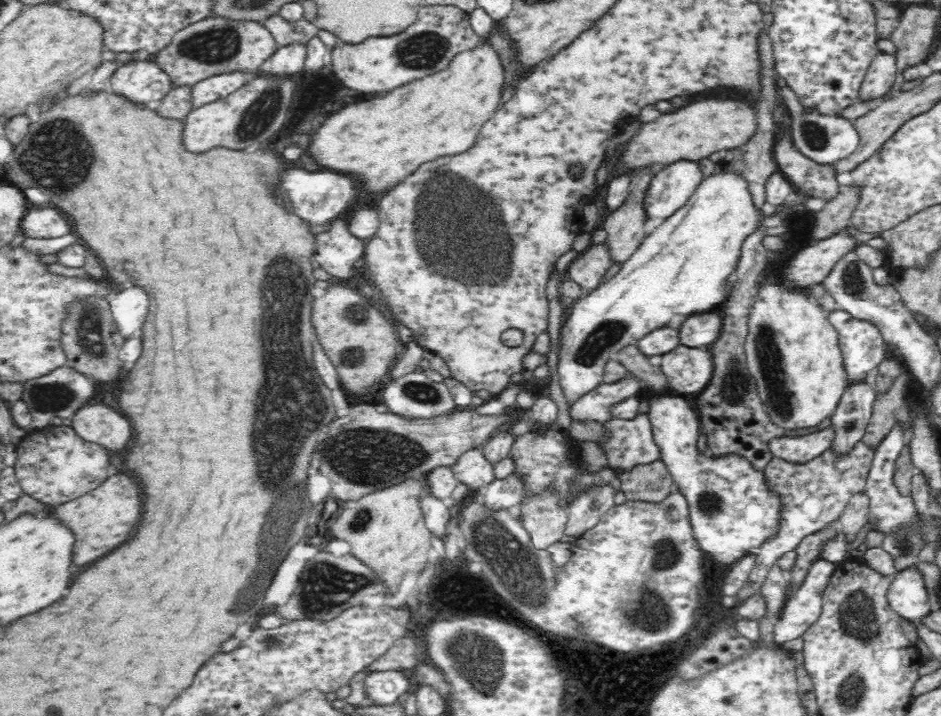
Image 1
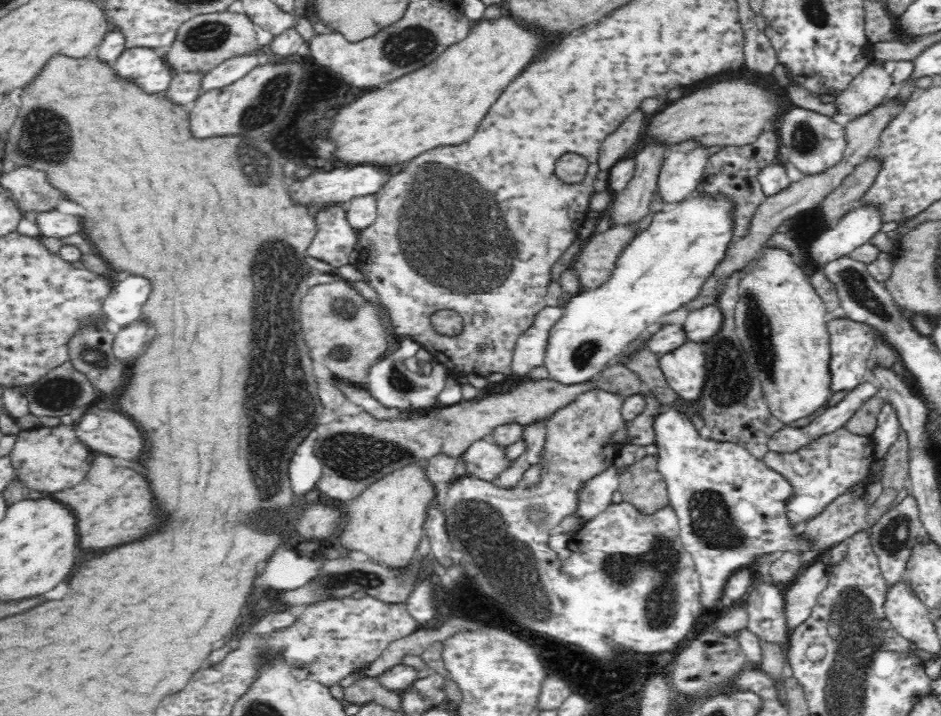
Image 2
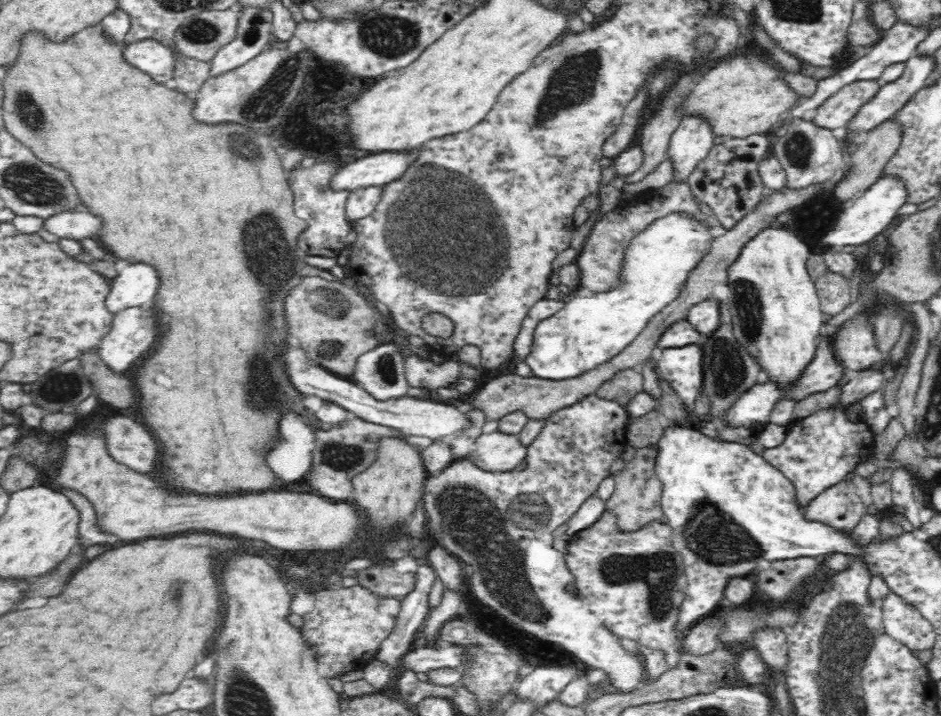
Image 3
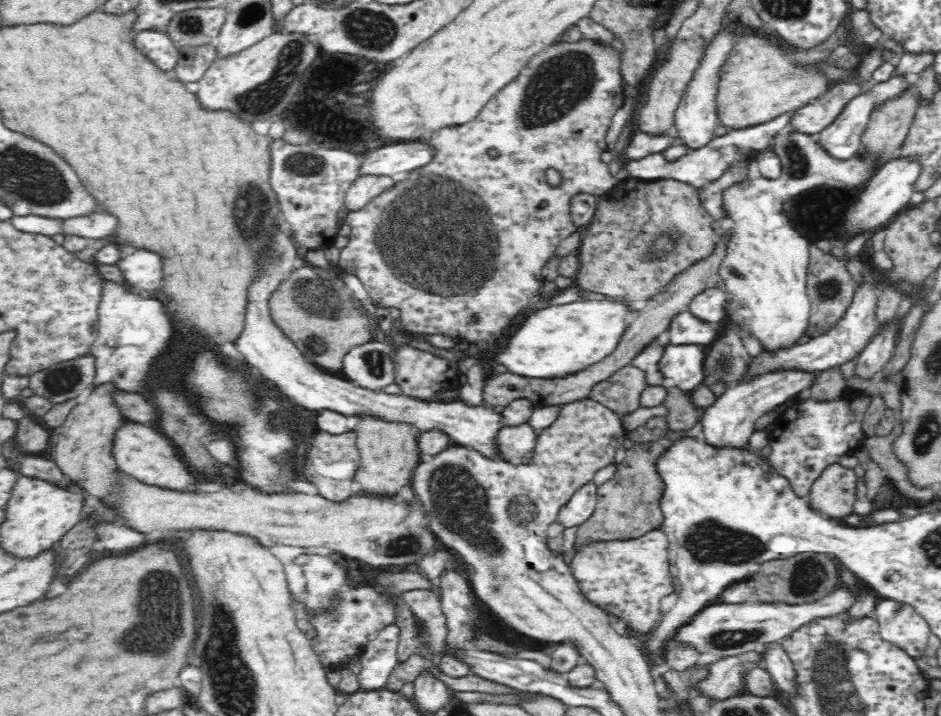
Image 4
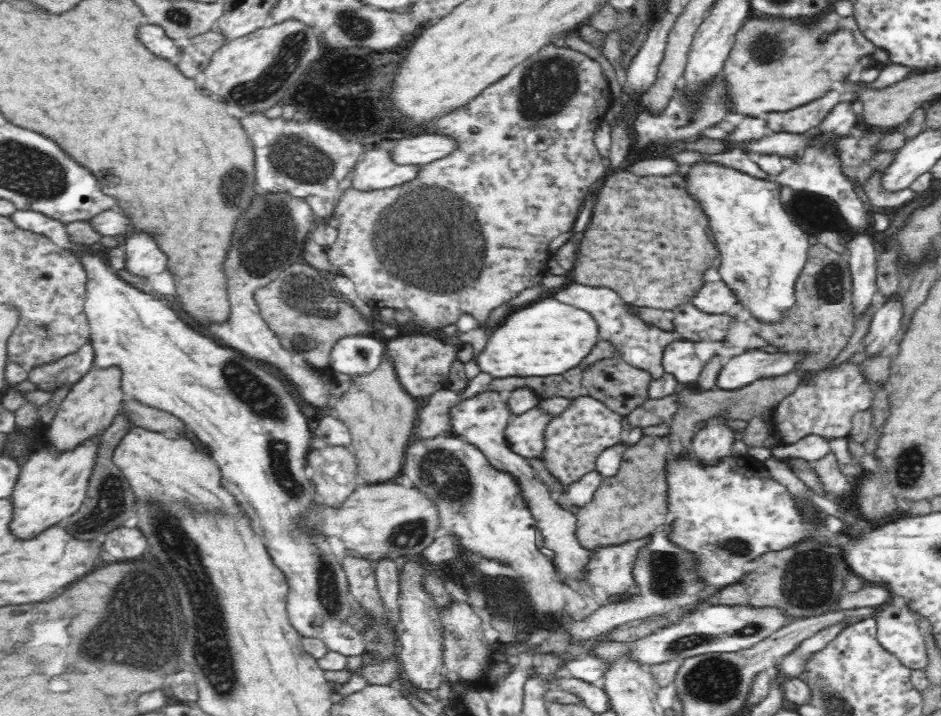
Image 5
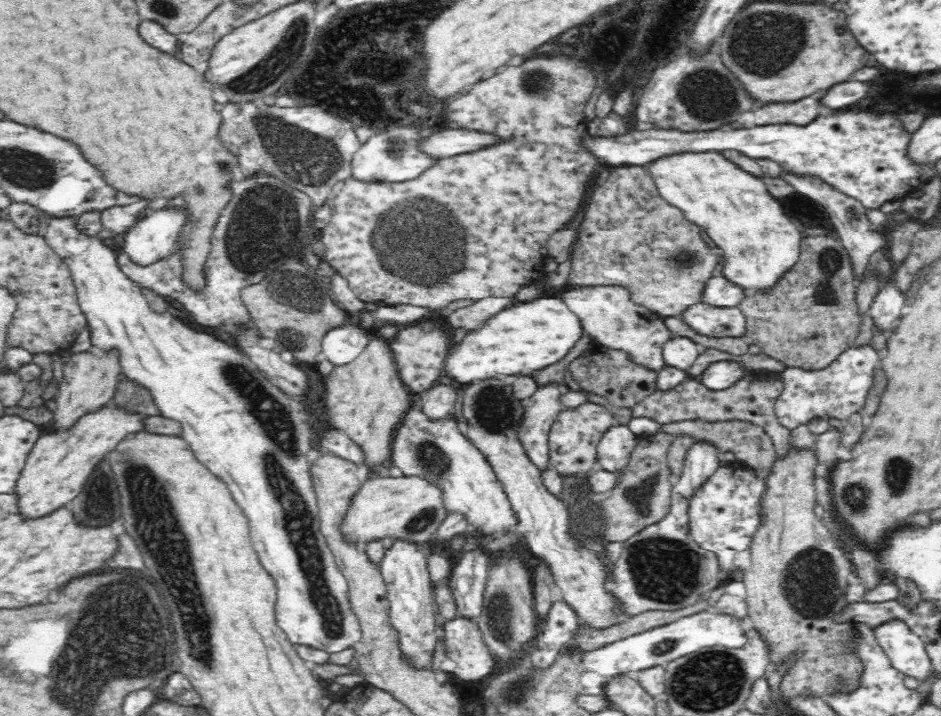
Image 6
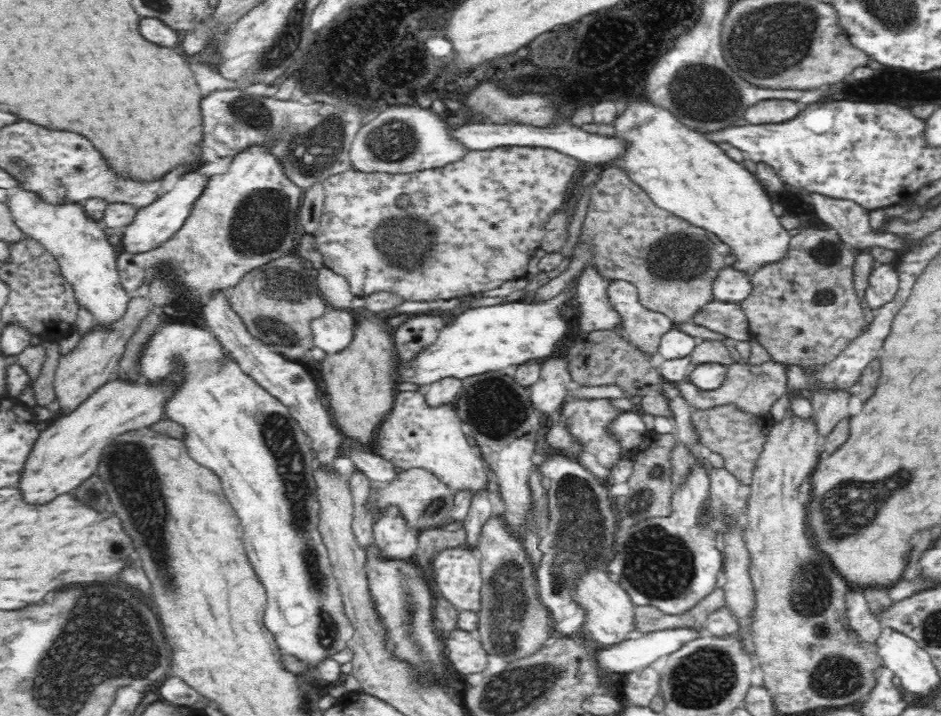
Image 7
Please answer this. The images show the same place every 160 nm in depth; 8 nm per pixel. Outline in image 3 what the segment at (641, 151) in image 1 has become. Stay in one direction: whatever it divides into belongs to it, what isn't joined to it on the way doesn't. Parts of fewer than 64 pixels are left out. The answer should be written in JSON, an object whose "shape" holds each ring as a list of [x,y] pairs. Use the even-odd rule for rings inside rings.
{"shape":[[[738,54],[722,61],[714,70],[704,74],[694,90],[686,96],[678,113],[700,115],[710,123],[714,136],[723,138],[748,138],[755,134],[769,134],[781,125],[790,112],[798,93],[780,78],[780,72],[754,54]]]}

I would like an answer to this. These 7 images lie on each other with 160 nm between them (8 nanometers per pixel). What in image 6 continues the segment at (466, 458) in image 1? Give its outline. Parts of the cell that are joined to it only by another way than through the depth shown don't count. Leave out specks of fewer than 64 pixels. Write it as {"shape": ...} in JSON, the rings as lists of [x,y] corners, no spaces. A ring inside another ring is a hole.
{"shape":[[[548,383],[522,401],[524,416],[517,434],[524,452],[541,471],[549,468],[549,433],[558,414],[564,410],[560,396],[568,391],[568,386]]]}

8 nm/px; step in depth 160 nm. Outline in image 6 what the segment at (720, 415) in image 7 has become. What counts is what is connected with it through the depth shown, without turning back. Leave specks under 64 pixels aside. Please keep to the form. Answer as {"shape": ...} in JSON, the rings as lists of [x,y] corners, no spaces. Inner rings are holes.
{"shape":[[[700,419],[671,422],[660,426],[659,432],[673,437],[688,435],[696,441],[708,441],[718,447],[719,452],[733,452],[735,464],[743,465],[756,476],[767,478],[772,462],[777,458],[777,450],[765,430],[754,423],[741,420],[706,422]]]}

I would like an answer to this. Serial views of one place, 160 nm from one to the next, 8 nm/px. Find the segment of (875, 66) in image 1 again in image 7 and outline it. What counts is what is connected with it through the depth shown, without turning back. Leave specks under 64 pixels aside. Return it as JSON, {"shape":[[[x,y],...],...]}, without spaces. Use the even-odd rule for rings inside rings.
{"shape":[[[762,100],[744,112],[748,122],[770,124],[770,122],[786,122],[788,118],[796,118],[802,106],[790,100]]]}

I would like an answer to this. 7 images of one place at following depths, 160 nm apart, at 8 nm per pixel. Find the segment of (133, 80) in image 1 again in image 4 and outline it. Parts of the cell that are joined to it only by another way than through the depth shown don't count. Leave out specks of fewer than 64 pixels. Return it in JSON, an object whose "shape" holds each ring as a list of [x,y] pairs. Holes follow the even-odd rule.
{"shape":[[[143,30],[135,34],[136,49],[148,57],[160,70],[174,70],[179,60],[179,49],[166,32]]]}

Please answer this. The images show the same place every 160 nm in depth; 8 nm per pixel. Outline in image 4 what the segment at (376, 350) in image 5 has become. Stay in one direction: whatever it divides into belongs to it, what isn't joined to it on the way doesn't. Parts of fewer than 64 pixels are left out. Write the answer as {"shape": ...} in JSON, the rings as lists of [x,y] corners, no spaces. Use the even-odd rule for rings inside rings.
{"shape":[[[384,338],[368,341],[363,345],[352,346],[344,356],[344,368],[341,373],[344,378],[353,381],[362,388],[376,392],[391,391],[396,389],[394,353],[396,344],[388,344]]]}

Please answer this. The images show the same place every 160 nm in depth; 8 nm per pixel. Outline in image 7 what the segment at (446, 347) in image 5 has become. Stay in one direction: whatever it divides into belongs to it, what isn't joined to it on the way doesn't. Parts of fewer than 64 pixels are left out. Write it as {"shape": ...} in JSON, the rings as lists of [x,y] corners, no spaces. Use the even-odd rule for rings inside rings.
{"shape":[[[414,316],[394,332],[394,344],[400,360],[414,360],[426,346],[434,344],[444,322],[440,316]]]}

